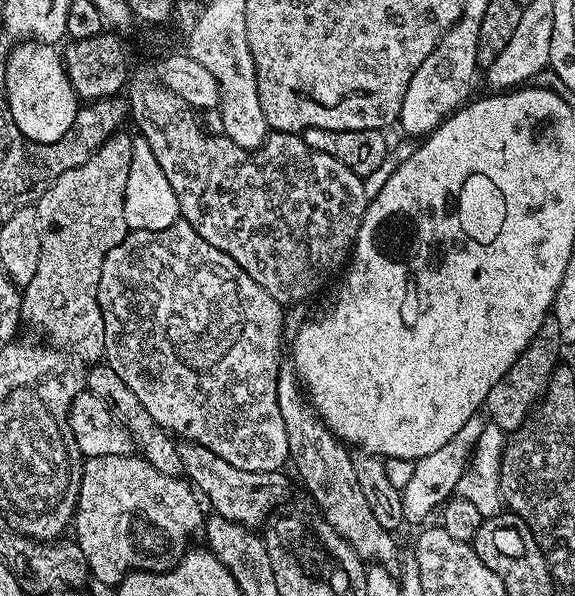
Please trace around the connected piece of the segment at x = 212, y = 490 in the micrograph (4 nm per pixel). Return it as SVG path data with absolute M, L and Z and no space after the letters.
M186 441L184 445L180 447L182 473L198 493L207 498L211 506L209 508L233 523L243 524L249 529L260 529L273 512L271 510L275 502L284 496L289 486L285 472L247 472L232 466L221 456L215 456L211 448L203 448L199 443L191 441Z

